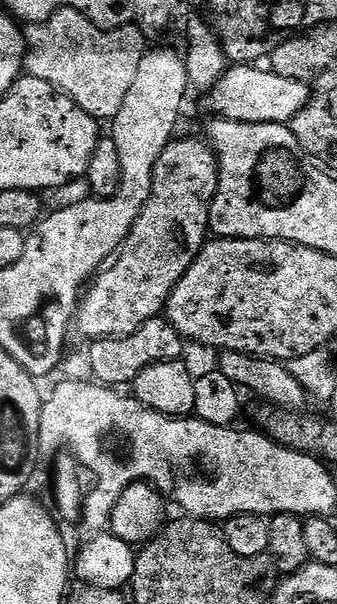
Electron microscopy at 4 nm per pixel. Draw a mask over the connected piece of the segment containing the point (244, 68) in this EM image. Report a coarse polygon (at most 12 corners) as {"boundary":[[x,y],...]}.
{"boundary":[[234,64],[205,95],[210,116],[288,124],[308,104],[300,80]]}

